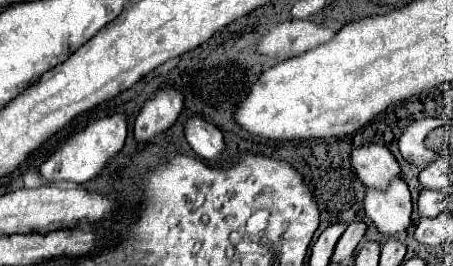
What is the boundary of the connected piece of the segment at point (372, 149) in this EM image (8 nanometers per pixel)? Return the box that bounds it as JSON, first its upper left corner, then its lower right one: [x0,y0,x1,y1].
[350,144,400,188]

